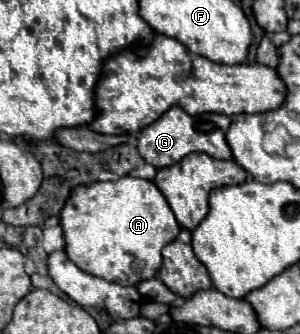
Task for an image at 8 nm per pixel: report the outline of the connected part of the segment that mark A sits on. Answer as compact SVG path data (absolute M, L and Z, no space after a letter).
M135 176L77 186L61 210L61 226L69 260L83 272L121 286L137 286L143 280L155 278L163 264L161 250L181 232L161 190L151 180Z

